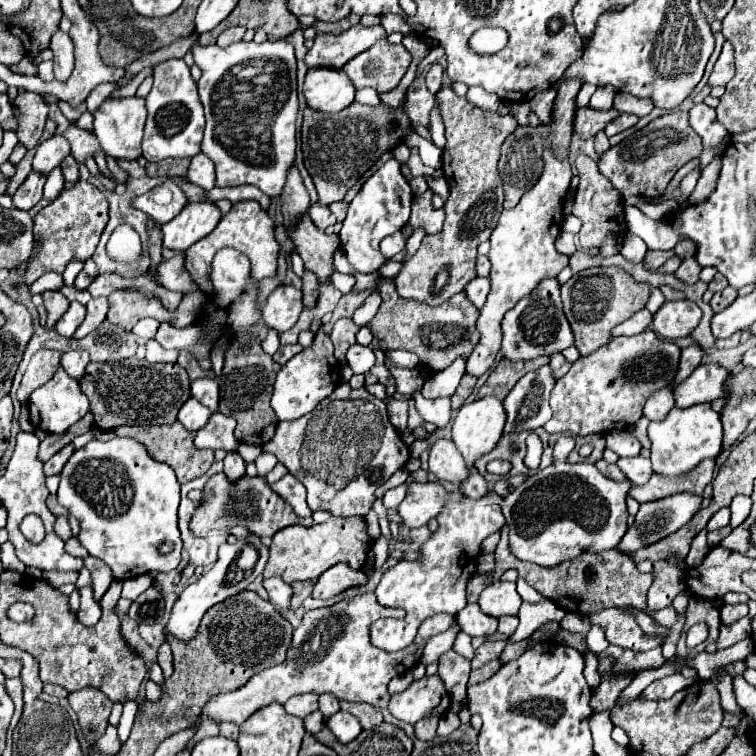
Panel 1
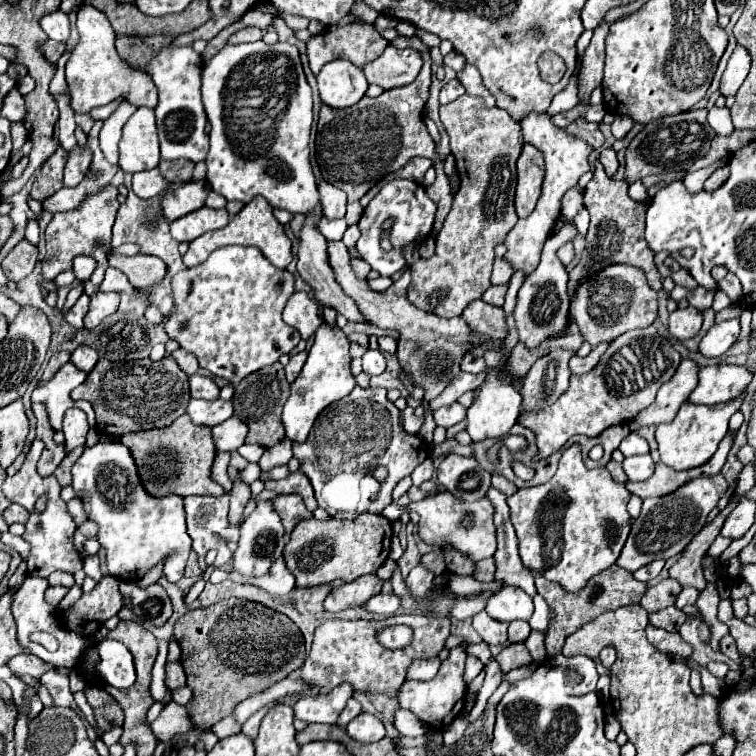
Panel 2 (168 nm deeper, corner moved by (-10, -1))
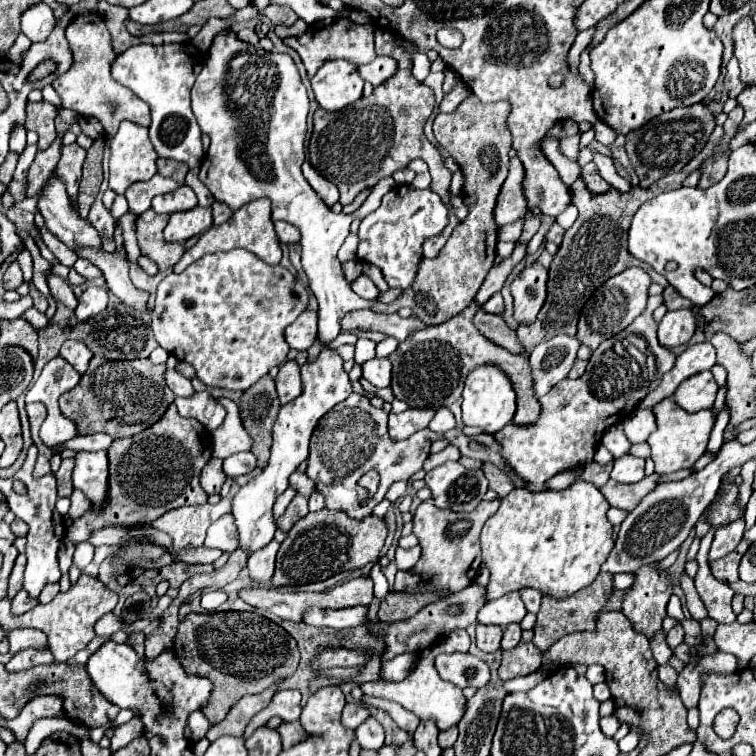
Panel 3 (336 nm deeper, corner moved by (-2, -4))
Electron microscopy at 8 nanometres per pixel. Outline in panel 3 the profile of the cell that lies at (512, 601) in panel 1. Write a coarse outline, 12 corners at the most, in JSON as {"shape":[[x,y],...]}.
{"shape":[[508,592],[486,602],[480,620],[504,620],[504,626],[526,616],[520,594]]}

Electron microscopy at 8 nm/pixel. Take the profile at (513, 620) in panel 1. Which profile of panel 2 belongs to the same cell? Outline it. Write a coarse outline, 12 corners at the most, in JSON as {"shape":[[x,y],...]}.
{"shape":[[512,621],[508,625],[508,641],[520,643],[530,635],[528,621]]}

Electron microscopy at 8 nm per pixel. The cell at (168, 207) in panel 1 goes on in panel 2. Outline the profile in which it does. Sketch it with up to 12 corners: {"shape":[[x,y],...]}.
{"shape":[[206,181],[168,191],[160,203],[166,221],[200,209],[210,187]]}

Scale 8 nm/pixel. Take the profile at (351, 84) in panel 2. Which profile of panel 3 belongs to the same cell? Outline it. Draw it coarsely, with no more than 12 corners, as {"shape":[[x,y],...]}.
{"shape":[[346,60],[326,62],[310,80],[328,112],[362,96],[364,80]]}

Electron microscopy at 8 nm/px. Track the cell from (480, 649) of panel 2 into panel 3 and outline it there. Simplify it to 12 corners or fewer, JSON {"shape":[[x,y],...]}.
{"shape":[[458,726],[440,732],[442,749],[452,747],[458,737]]}

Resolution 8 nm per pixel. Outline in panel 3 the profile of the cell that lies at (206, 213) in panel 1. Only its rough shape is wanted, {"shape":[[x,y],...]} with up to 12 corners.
{"shape":[[212,210],[176,212],[164,228],[168,242],[186,242],[212,226]]}

